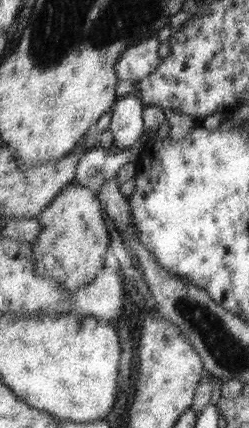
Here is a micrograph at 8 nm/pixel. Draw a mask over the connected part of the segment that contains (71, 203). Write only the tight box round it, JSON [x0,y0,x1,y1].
[32,182,112,293]

